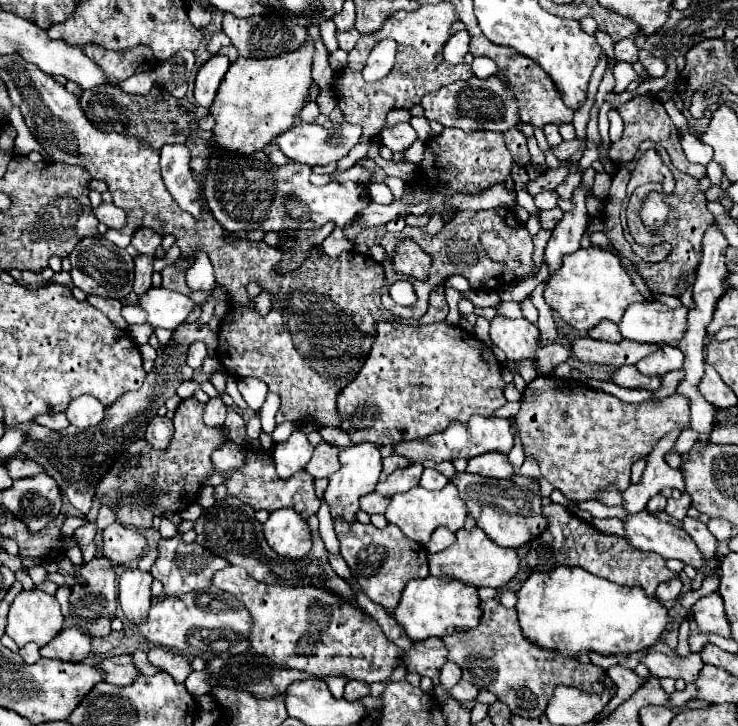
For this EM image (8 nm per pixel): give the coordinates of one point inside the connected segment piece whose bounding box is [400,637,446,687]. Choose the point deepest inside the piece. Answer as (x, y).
(426, 657)

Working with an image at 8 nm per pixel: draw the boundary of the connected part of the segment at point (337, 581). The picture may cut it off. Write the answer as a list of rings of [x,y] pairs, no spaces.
[[[226,497],[222,501],[216,501],[210,509],[204,509],[204,513],[194,523],[194,529],[198,533],[196,543],[200,543],[204,549],[212,551],[214,555],[220,555],[228,559],[230,565],[244,567],[256,581],[264,581],[266,585],[316,585],[330,591],[336,591],[344,599],[350,599],[356,603],[354,593],[350,585],[338,577],[326,557],[324,541],[318,537],[318,543],[314,549],[302,557],[302,561],[278,561],[280,555],[272,551],[264,539],[264,525],[254,517],[254,509],[246,503],[242,503],[236,497]]]

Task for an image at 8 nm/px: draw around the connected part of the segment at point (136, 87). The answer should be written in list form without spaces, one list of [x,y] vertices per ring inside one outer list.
[[[144,71],[144,73],[136,73],[130,79],[124,79],[120,83],[116,83],[124,93],[132,93],[132,95],[148,95],[148,91],[156,85],[156,75],[152,75],[152,71]]]

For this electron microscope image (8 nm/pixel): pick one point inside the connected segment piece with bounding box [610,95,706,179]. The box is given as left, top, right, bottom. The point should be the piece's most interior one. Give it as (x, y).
(644, 116)

